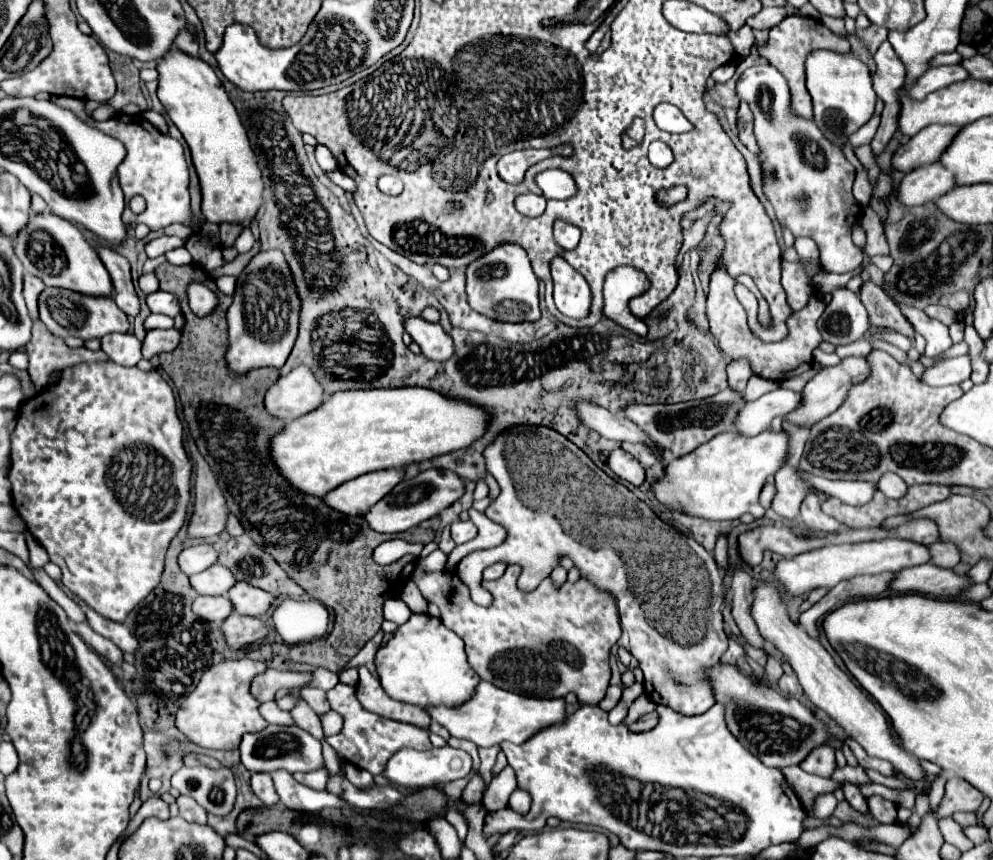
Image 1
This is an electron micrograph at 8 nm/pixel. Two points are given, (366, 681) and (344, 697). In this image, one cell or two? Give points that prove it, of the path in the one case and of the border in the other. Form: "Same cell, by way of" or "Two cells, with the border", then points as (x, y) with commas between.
Two cells, with the border (355, 688), (356, 697), (360, 700), (364, 709), (380, 715), (380, 717), (386, 717), (386, 719), (393, 719), (402, 723)

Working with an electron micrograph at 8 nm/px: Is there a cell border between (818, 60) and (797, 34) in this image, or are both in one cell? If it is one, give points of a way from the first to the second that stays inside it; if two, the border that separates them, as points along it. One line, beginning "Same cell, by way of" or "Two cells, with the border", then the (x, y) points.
Two cells, with the border (813, 120), (812, 100), (805, 84), (805, 62), (808, 58), (808, 55), (812, 51), (817, 50), (828, 50), (839, 54), (851, 53)

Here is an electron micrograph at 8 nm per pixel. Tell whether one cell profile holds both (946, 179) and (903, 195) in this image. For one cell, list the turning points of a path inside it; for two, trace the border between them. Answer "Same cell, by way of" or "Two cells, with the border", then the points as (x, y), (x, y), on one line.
Same cell, by way of (941, 184)

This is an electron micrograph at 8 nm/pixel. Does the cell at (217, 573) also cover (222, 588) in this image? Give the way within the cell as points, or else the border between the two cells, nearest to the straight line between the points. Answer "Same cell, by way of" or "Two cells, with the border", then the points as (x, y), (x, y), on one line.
Same cell, by way of (220, 581)

